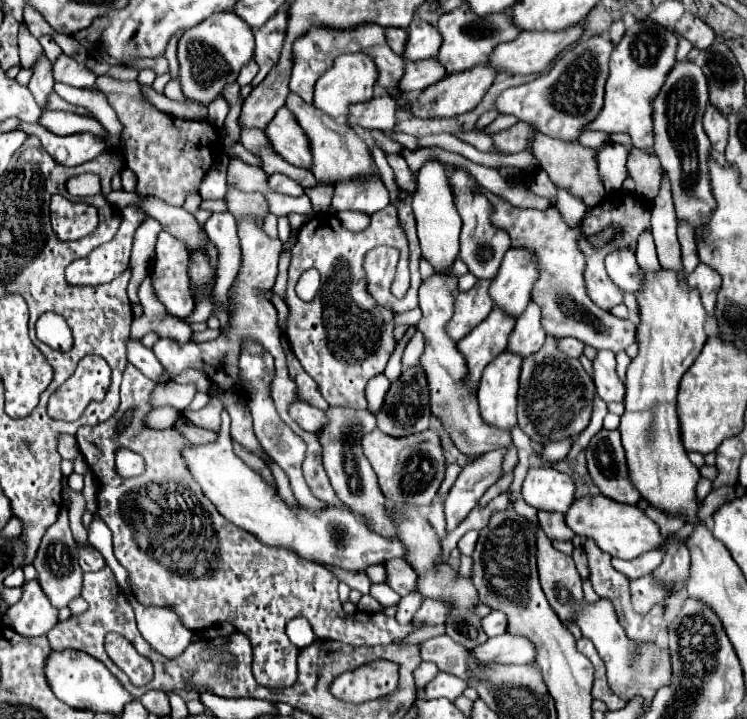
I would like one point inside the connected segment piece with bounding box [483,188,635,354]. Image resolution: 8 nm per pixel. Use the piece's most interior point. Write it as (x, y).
(566, 310)

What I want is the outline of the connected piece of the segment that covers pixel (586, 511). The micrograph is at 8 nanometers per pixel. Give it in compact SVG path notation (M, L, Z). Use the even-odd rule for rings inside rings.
M587 494L587 496L575 498L571 508L563 516L565 516L565 524L577 536L585 536L585 538L595 540L595 544L599 544L599 548L603 552L607 552L615 558L631 560L643 552L655 550L663 544L663 538L659 534L659 526L653 520L649 520L643 510L639 510L637 506L615 502L603 494L597 494L597 496Z

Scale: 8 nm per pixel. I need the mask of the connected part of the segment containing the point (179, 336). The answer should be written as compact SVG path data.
M149 275L141 283L138 296L145 312L143 312L143 318L133 318L133 324L131 324L133 340L141 340L147 332L157 332L161 338L169 338L179 344L191 342L191 336L193 336L191 326L165 312L163 304L159 302L153 292L152 280Z

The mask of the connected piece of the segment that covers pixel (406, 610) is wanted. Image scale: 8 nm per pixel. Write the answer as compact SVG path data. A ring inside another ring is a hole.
M415 588L415 592L409 592L407 596L403 596L399 600L399 604L397 604L397 616L395 618L401 624L407 624L415 616L415 612L419 610L421 602L423 602L423 596L419 596L419 588Z

